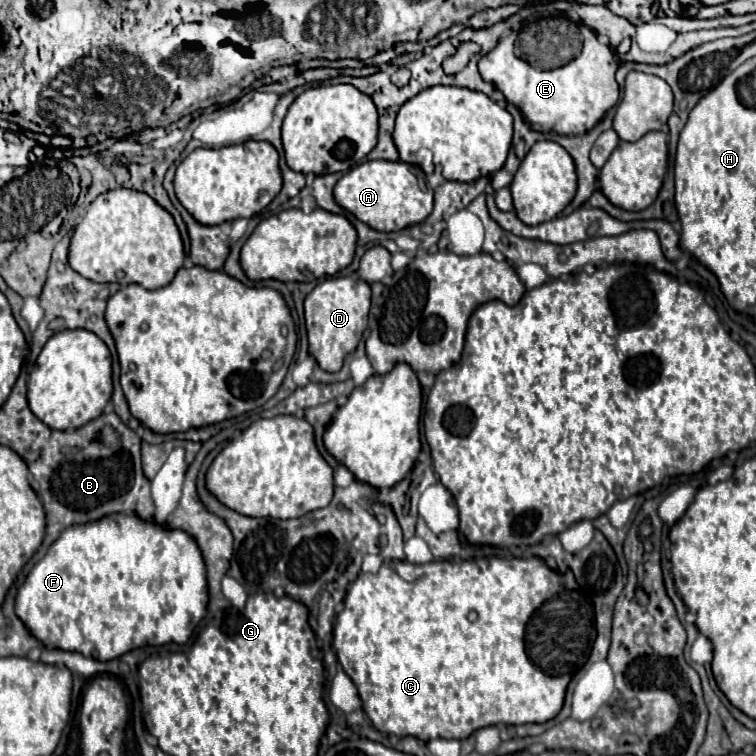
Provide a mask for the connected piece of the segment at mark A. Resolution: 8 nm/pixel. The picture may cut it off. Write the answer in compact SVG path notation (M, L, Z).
M366 161L336 183L334 195L342 209L382 233L408 229L432 213L432 187L428 185L426 173L402 161Z

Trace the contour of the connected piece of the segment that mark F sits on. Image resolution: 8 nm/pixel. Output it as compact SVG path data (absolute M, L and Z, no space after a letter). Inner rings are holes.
M110 515L62 531L22 583L16 597L16 615L46 649L82 651L84 641L88 641L94 647L94 659L112 661L146 645L184 645L206 615L206 587L204 559L188 533L168 531L154 521Z

